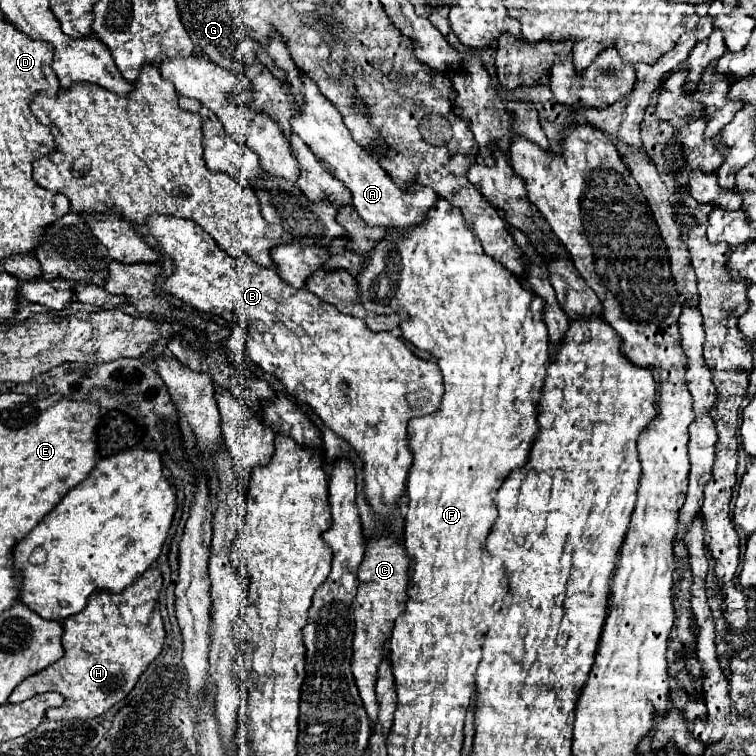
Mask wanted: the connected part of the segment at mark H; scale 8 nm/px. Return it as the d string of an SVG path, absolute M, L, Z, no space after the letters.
M150 567L124 593L94 593L88 605L74 617L64 619L64 657L54 665L26 677L10 695L10 703L22 703L36 693L58 691L64 695L64 705L48 709L50 721L62 719L94 719L124 699L136 685L146 667L160 655L166 629L158 609L162 575Z

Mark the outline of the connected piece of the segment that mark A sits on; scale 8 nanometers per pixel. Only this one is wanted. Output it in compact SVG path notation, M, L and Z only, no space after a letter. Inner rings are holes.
M300 71L300 81L302 81L304 103L300 111L294 113L294 117L290 117L290 127L306 145L310 145L310 149L320 159L326 161L326 167L332 169L332 173L344 181L344 185L352 193L352 207L356 209L356 213L368 225L394 227L394 229L418 225L418 221L426 217L430 205L434 205L438 199L434 189L424 185L412 185L410 189L400 189L392 181L388 171L382 169L380 165L384 157L384 149L376 147L368 151L362 145L358 145L352 139L348 127L344 125L340 111L330 101L326 101L326 97L316 87L316 83L310 81L310 77L306 77L306 73L302 71Z

